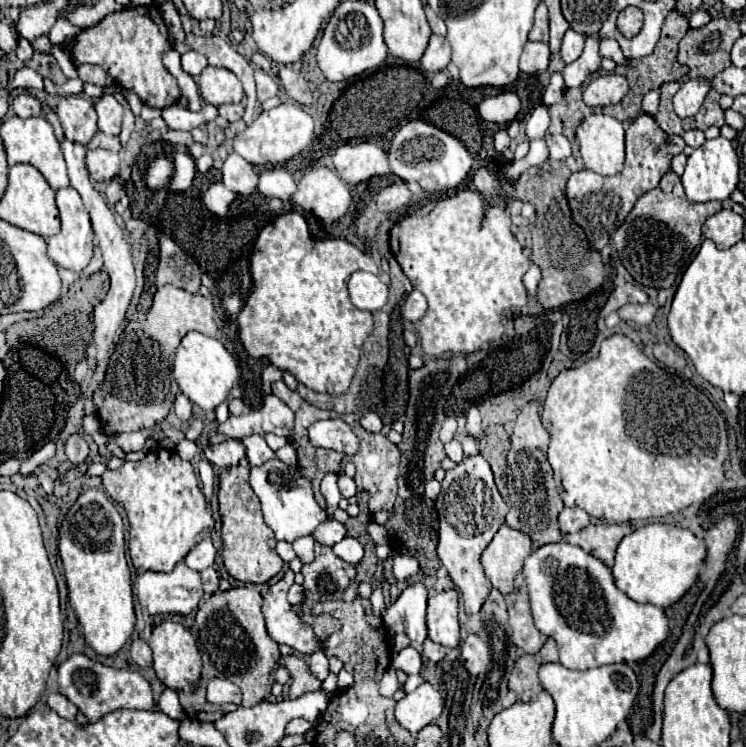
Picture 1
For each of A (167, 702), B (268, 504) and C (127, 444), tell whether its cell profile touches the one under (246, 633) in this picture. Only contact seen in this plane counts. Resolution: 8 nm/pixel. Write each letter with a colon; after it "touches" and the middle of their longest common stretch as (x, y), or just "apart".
A: touches (181, 704)
B: apart
C: apart

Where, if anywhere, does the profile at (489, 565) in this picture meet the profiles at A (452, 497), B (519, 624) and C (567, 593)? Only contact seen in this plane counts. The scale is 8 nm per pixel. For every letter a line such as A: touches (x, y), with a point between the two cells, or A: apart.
A: touches (481, 554)
B: touches (514, 584)
C: touches (523, 561)

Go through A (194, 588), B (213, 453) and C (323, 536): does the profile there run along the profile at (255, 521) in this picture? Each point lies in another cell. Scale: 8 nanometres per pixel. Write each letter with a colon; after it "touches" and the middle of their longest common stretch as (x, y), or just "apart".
A: apart
B: touches (230, 467)
C: apart

